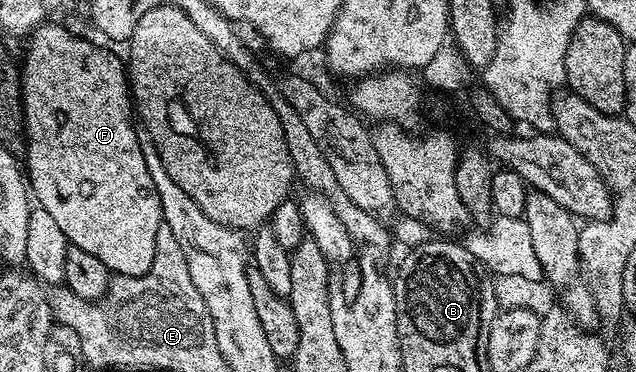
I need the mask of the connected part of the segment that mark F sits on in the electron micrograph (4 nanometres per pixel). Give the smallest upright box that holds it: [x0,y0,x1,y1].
[20,22,162,276]

